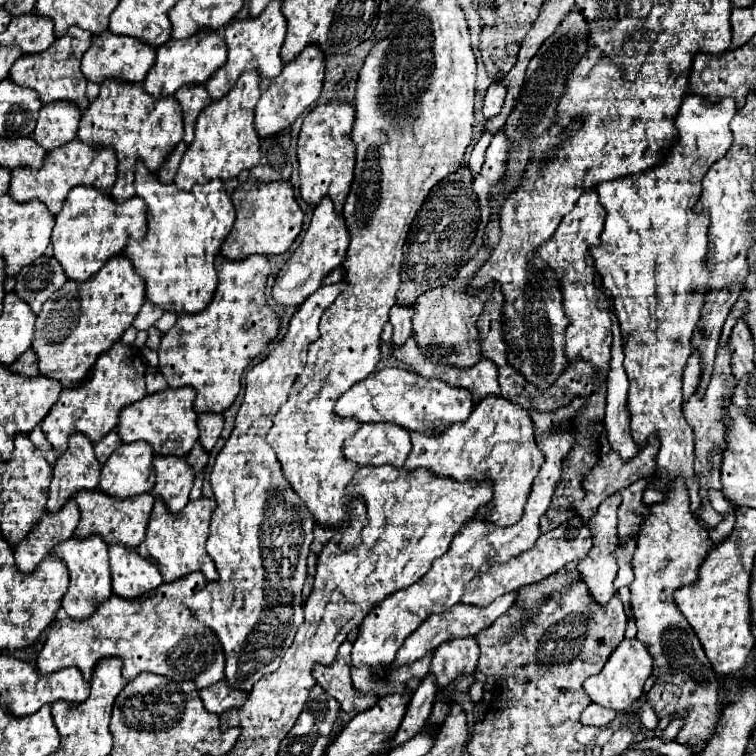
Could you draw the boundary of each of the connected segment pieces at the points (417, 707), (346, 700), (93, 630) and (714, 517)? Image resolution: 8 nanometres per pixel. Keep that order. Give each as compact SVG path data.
M427 675L421 683L421 687L417 691L413 691L413 697L411 697L411 703L407 707L407 715L401 723L401 727L397 729L395 737L393 737L393 747L399 747L403 743L407 743L409 739L413 739L425 725L431 709L433 709L433 703L435 703L435 677Z
M345 641L339 647L339 653L337 653L333 665L329 665L329 667L315 665L313 677L331 697L335 697L341 703L341 709L345 713L363 713L363 711L375 707L379 701L379 697L375 693L363 695L361 691L357 691L353 687L353 681L351 681L351 643L349 641Z
M193 572L188 576L174 581L173 583L163 583L159 589L147 593L147 597L139 597L139 601L119 601L119 597L109 597L97 611L95 617L89 617L87 621L75 623L69 617L57 619L49 631L49 637L45 641L45 647L41 649L37 657L37 673L47 675L55 673L65 667L77 667L83 673L85 681L91 681L91 675L97 667L97 663L105 657L121 657L123 659L123 677L125 681L133 681L139 673L157 673L165 675L173 681L193 681L197 689L211 687L213 683L223 679L223 649L205 625L197 625L195 617L191 617L189 609L183 605L184 599L189 599L195 595L199 589L203 589L207 581L201 572Z
M701 493L701 507L697 509L697 515L701 517L701 521L703 521L709 529L717 527L717 525L723 521L723 515L717 513L717 511L711 507L707 493Z

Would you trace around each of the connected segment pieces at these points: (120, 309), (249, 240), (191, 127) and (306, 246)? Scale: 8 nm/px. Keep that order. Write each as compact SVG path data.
M125 255L107 261L97 275L81 285L67 281L65 287L47 299L37 315L31 347L39 359L39 375L57 379L63 387L81 383L97 357L109 351L111 345L123 337L125 329L131 327L143 303L143 279L131 269L131 261L127 261Z
M289 181L279 183L251 183L239 187L233 195L237 219L233 231L221 247L221 255L229 261L243 261L251 255L281 255L289 251L303 229L303 211L295 199L295 189Z
M199 87L199 89L179 89L179 95L175 95L175 99L179 101L181 105L181 111L183 111L183 121L185 121L185 143L189 145L195 137L195 121L197 121L197 115L211 103L205 87Z
M323 197L323 201L313 211L311 225L301 245L291 255L291 259L285 263L285 267L279 271L277 281L273 285L273 297L281 305L301 305L311 293L315 293L321 287L323 277L343 263L347 245L349 245L349 231L345 225L345 217L335 213L331 197Z

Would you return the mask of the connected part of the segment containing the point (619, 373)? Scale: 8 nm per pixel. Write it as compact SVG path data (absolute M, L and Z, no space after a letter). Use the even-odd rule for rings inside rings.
M623 353L611 355L609 373L607 373L605 429L609 435L611 447L621 453L623 461L629 461L639 453L639 445L631 439L631 433L629 433L631 419L627 411L627 389L629 389L629 379L623 369Z

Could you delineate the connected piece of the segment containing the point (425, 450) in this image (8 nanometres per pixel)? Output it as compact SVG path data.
M485 397L483 401L479 401L479 405L473 407L465 423L453 425L441 437L423 437L419 433L411 433L411 443L413 443L413 449L405 461L405 469L409 471L423 467L429 473L435 473L437 477L451 477L455 481L489 479L493 487L493 499L487 505L485 517L489 523L499 525L499 527L509 527L515 521L519 521L519 517L523 515L523 507L527 503L529 491L531 491L531 485L539 473L539 467L543 465L543 453L539 451L535 443L535 425L531 417L527 417L527 413L519 409L519 405L511 405L511 401L503 397Z

